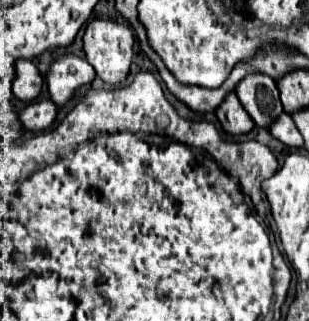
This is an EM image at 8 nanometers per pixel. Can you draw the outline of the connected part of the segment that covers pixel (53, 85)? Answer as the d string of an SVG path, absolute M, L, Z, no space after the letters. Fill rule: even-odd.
M73 54L59 56L47 72L49 94L57 106L65 106L81 86L87 86L93 80L95 70L89 66L89 62Z

